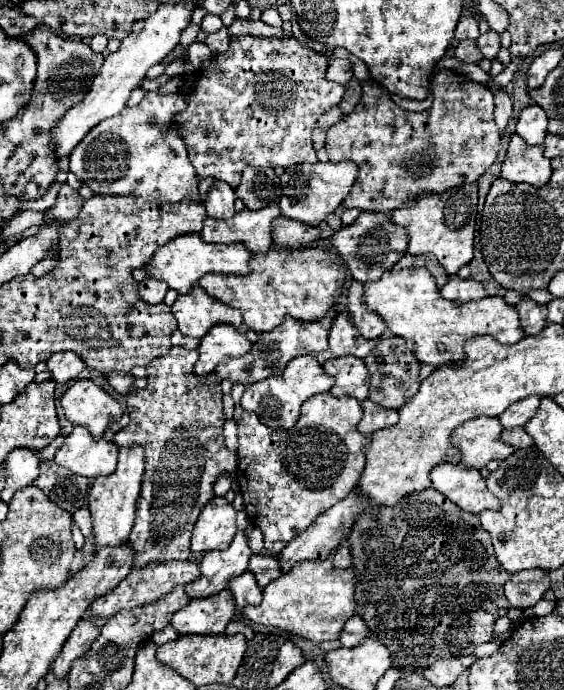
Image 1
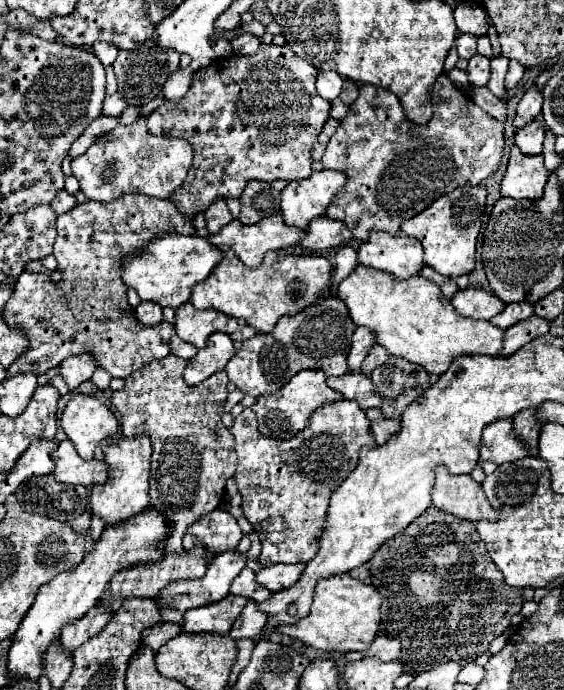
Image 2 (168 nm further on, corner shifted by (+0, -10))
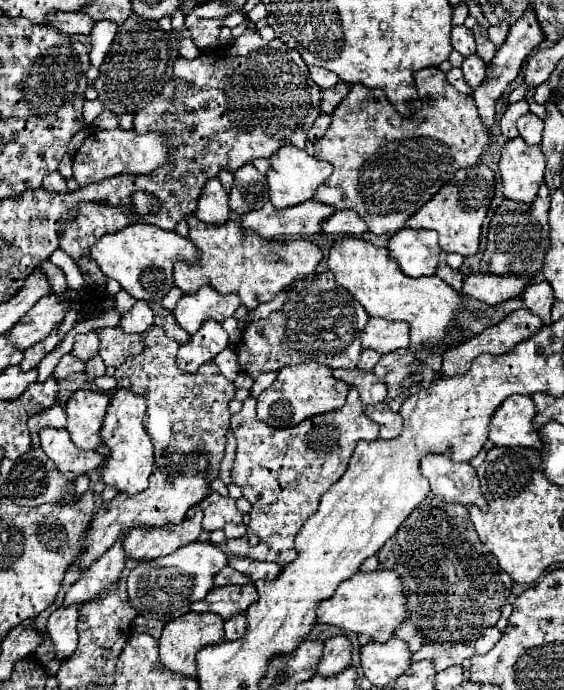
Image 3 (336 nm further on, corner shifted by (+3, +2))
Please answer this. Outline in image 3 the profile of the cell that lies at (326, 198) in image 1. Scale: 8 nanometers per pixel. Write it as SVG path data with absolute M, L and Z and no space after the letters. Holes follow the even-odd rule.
M282 146L282 150L278 150L278 154L274 154L274 158L270 158L268 162L270 162L270 170L266 172L266 180L270 188L270 202L278 210L310 200L316 188L324 184L332 174L330 162L316 160L314 156L308 156L304 150L298 150L294 146Z

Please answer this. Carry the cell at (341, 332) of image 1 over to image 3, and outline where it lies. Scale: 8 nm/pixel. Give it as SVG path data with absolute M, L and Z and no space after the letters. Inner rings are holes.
M370 318L368 326L362 332L362 346L372 348L378 354L388 354L398 348L408 348L410 346L410 324Z

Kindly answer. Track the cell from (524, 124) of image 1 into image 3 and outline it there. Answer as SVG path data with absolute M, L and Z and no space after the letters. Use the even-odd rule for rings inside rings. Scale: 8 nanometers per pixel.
M530 112L522 118L518 118L518 132L526 144L540 144L542 142L542 130L544 130L542 118L538 118Z

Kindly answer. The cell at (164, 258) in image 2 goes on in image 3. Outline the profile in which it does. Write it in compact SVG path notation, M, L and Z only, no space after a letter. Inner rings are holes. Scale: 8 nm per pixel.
M136 222L96 240L90 248L90 256L92 260L96 260L98 268L106 278L116 280L136 300L160 302L174 286L172 264L178 260L192 264L200 258L200 252L188 238L182 238L176 232L168 232L158 226Z

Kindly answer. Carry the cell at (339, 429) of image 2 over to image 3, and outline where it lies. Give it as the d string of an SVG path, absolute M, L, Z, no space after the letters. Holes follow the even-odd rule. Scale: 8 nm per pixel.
M350 386L348 400L342 408L284 430L262 424L256 416L254 400L254 396L248 396L242 410L230 420L230 428L238 440L232 482L242 488L244 498L252 502L252 510L246 534L236 540L226 540L226 546L236 556L250 556L284 566L296 558L294 536L318 510L322 494L344 474L356 442L378 438L378 424L364 414L364 404L354 386ZM250 536L258 536L256 546L250 546Z

